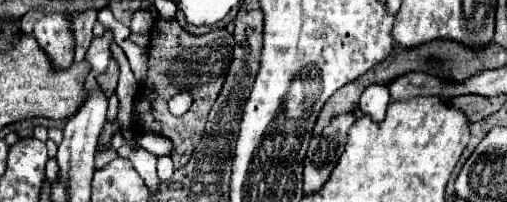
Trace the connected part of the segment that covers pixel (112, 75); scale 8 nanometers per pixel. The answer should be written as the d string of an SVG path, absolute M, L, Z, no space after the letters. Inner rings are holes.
M112 59L112 63L108 65L108 69L98 79L100 79L98 83L104 89L104 93L112 95L112 91L116 89L116 83L118 83L118 63Z

